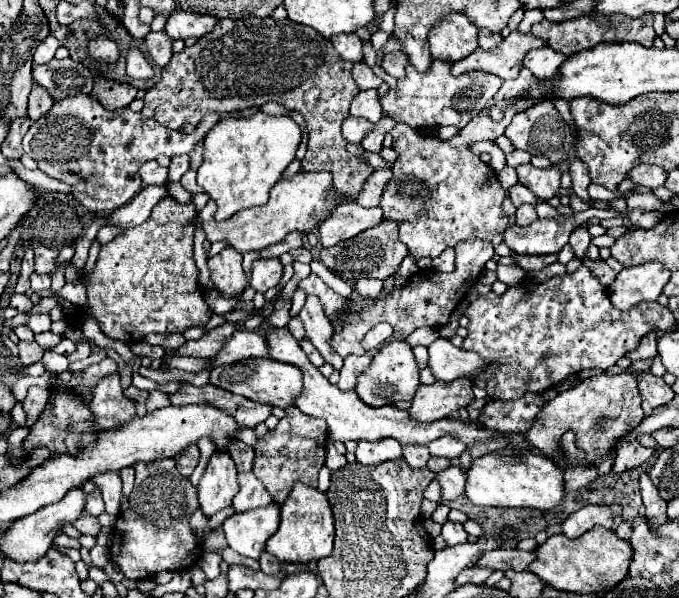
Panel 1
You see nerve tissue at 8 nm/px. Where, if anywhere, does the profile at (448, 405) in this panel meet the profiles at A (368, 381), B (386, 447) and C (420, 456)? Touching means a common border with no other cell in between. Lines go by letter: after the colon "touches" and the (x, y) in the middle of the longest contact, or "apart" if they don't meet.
A: touches (415, 392)
B: apart
C: apart

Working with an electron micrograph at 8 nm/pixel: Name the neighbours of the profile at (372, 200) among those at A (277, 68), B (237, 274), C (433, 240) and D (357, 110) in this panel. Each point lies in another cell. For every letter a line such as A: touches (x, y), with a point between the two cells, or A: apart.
A: touches (362, 185)
B: apart
C: touches (384, 187)
D: apart

